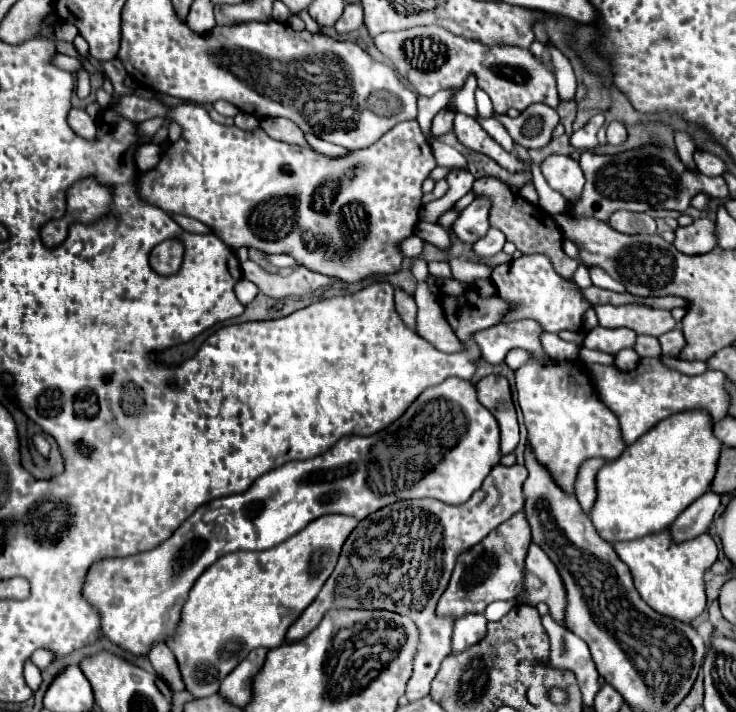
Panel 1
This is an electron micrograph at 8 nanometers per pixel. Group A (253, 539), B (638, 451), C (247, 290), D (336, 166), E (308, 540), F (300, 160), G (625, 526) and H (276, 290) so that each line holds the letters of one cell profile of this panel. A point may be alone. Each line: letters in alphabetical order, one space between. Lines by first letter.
A
B G
C
D F
E
H

